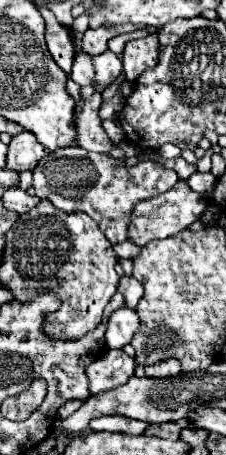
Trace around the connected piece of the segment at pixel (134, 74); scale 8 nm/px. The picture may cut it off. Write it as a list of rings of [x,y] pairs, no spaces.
[[[148,34],[138,40],[130,40],[122,54],[126,80],[134,82],[144,70],[158,62],[158,34]]]

